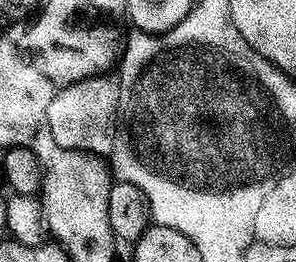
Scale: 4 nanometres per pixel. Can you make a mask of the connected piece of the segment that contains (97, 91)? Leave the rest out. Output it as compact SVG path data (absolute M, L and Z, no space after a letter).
M96 76L67 85L65 89L59 90L57 96L50 101L49 108L46 110L46 122L50 130L50 139L55 146L66 150L74 150L83 154L92 153L96 157L102 158L110 157L119 121L119 106L119 83L112 77Z

